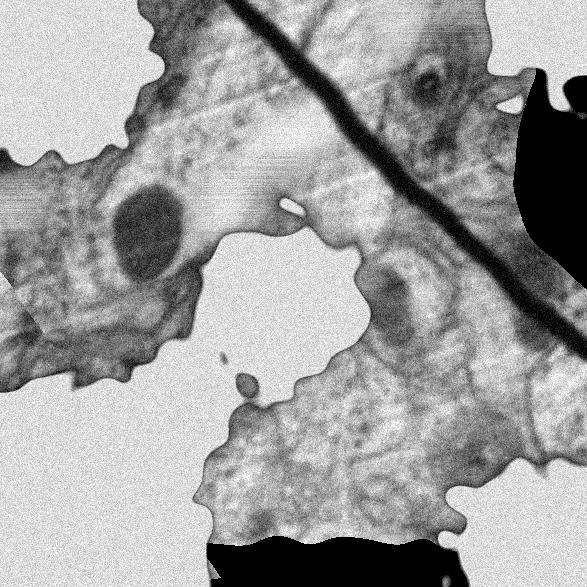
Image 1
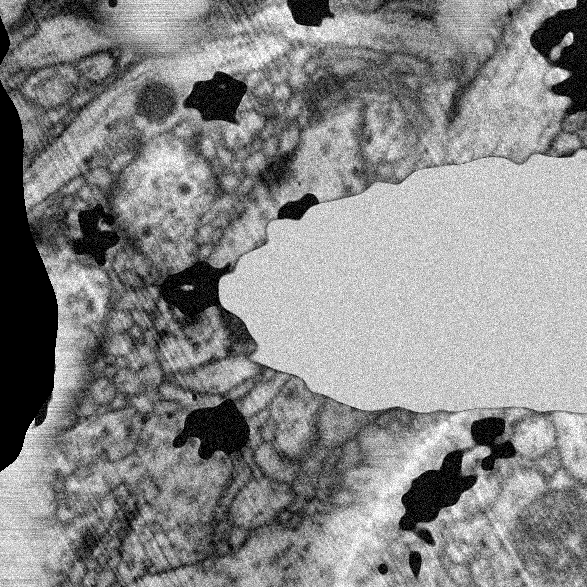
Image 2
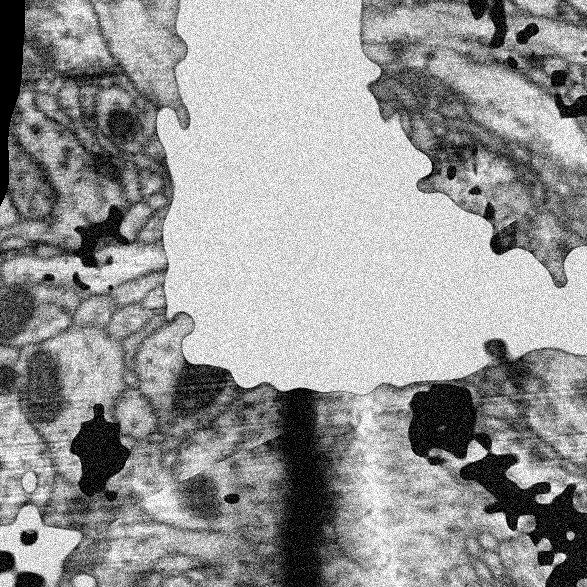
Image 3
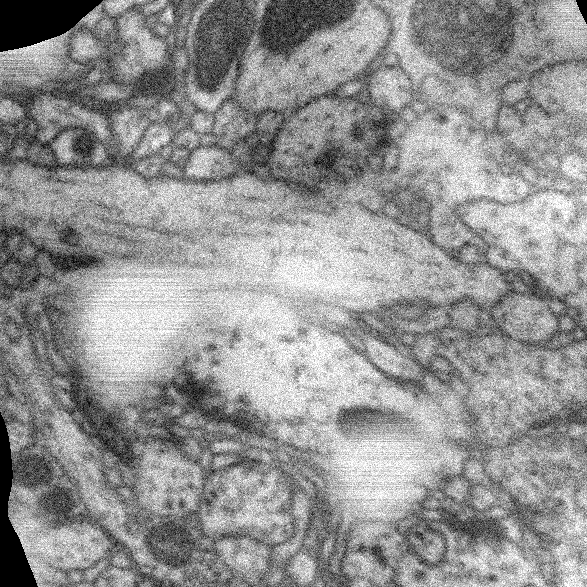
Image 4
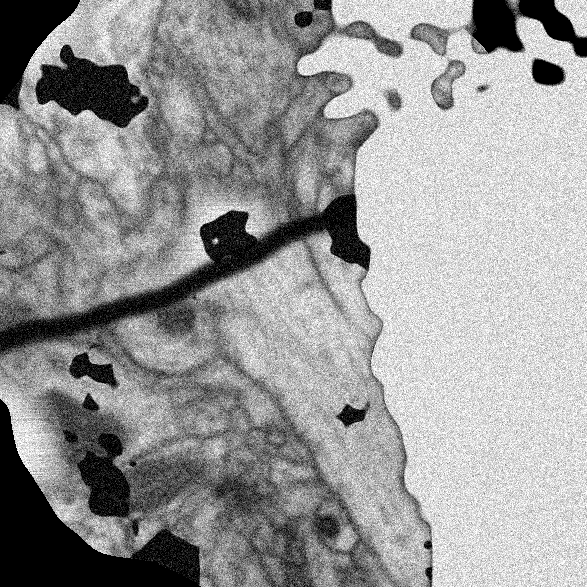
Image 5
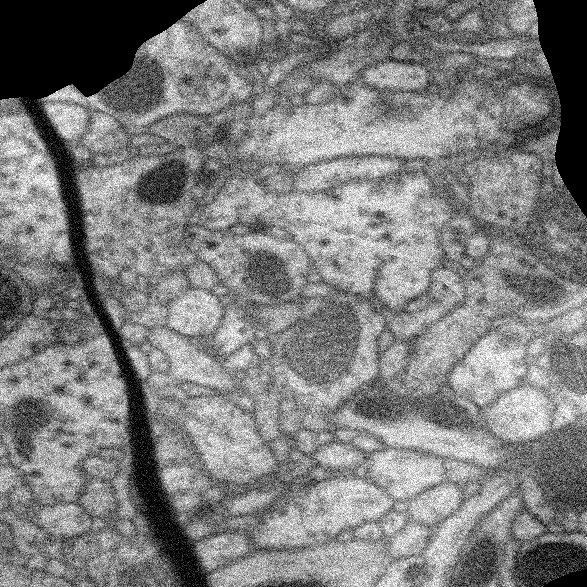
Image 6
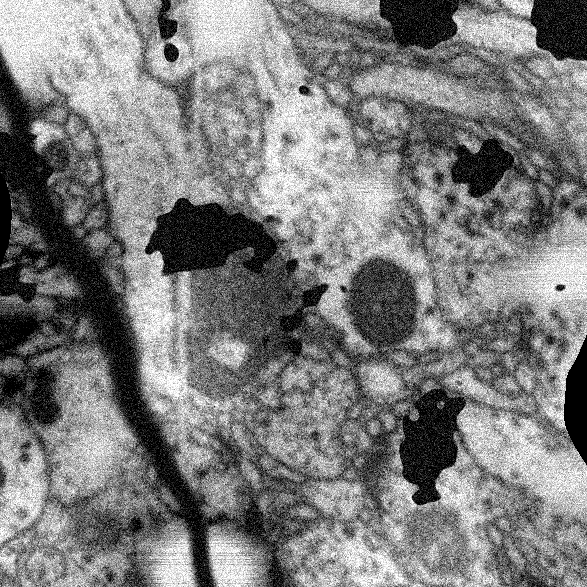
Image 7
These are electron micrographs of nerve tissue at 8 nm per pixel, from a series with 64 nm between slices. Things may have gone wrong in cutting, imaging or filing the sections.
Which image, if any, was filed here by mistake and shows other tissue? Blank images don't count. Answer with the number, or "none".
6

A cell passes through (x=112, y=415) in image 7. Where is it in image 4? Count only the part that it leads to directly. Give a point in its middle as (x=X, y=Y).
(x=390, y=89)

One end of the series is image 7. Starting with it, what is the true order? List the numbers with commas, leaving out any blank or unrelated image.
7, 3, 1, 2, 5, 4

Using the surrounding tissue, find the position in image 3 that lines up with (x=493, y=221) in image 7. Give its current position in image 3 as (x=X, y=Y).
(x=499, y=219)

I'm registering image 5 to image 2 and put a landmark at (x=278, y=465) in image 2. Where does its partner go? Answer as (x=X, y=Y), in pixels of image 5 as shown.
(x=207, y=161)

